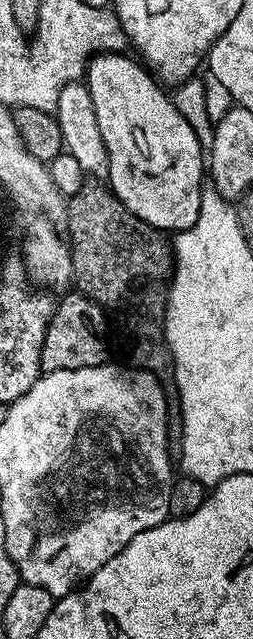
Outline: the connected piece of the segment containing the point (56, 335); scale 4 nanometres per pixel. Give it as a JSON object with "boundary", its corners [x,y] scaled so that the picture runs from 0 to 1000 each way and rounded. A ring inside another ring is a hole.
{"boundary":[[[308,454],[269,455],[265,460],[249,471],[237,468],[221,474],[217,490],[206,491],[194,510],[178,516],[178,535],[162,541],[170,582],[387,576],[431,563],[431,502],[407,484]]]}

